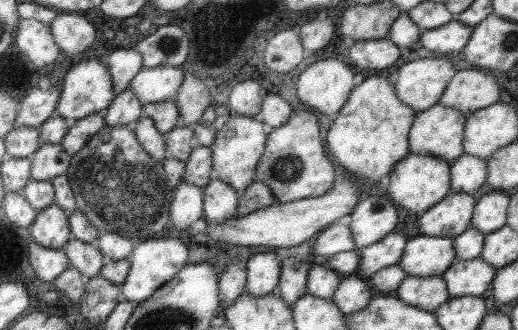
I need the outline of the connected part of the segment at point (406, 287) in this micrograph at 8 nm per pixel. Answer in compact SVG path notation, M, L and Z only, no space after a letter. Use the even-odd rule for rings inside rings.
M407 274L396 289L396 294L406 304L430 312L436 311L440 304L450 298L442 275L421 277Z

